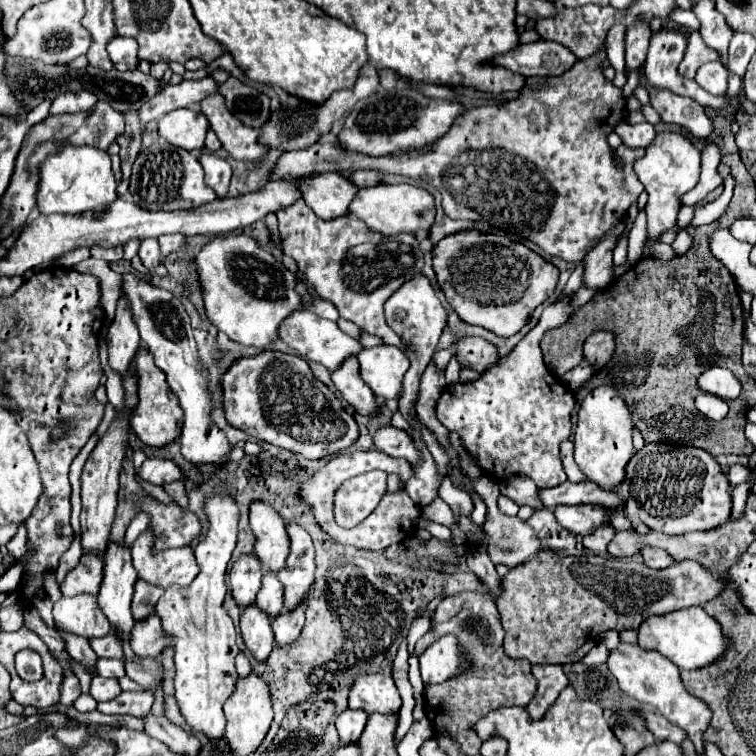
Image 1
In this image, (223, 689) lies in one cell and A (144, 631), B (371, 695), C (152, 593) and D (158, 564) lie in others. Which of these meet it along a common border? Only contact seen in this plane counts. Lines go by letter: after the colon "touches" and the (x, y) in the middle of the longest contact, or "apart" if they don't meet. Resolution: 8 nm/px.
A: touches (164, 628)
B: apart
C: touches (158, 600)
D: touches (193, 579)

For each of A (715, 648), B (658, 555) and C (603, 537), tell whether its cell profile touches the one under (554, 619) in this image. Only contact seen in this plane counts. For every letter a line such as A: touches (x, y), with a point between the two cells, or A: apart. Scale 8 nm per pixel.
A: touches (668, 613)
B: touches (658, 568)
C: touches (597, 553)

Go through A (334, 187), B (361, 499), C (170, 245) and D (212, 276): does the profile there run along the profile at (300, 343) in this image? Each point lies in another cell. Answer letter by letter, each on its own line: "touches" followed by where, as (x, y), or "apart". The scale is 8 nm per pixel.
A: apart
B: apart
C: apart
D: touches (286, 317)

